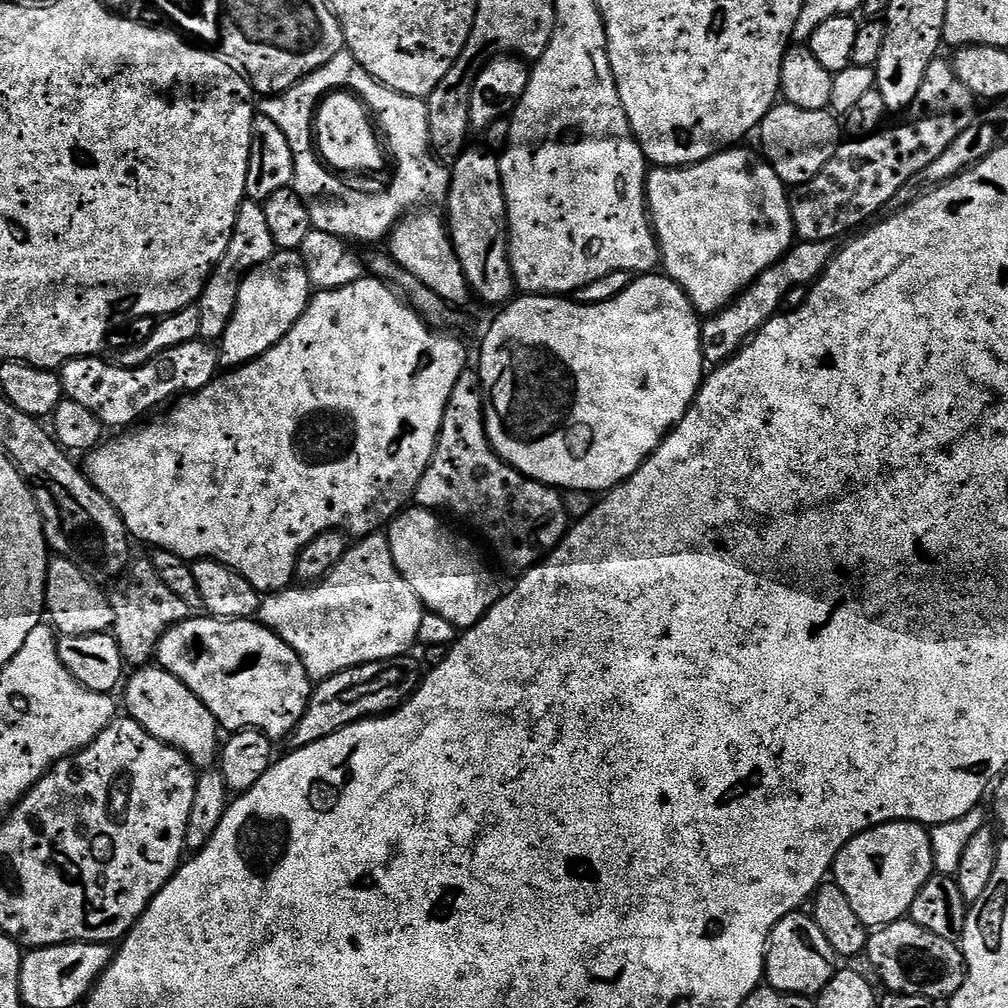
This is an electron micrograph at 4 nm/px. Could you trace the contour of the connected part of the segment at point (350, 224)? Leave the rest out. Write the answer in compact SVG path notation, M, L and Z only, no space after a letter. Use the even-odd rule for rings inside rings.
M347 50L339 52L337 56L335 56L334 58L330 58L330 62L326 66L322 66L321 68L319 68L317 72L310 73L310 75L306 77L305 80L300 80L296 85L294 85L293 88L280 93L279 96L267 97L267 99L265 99L263 103L264 103L264 108L262 104L262 114L266 118L270 118L270 122L274 122L274 126L278 126L278 130L282 130L282 134L286 134L286 142L290 142L290 150L294 154L294 178L292 179L292 188L302 198L302 202L306 206L306 210L310 210L310 218L312 219L313 229L315 229L317 233L329 232L329 234L332 235L332 236L319 236L319 234L310 235L306 238L306 242L304 242L302 246L298 249L298 255L303 263L304 269L306 270L306 274L308 275L308 280L309 282L311 282L313 289L316 289L322 292L329 292L330 290L334 290L335 288L343 288L346 283L346 277L344 277L344 244L336 236L345 236L345 238L348 240L380 240L381 239L380 241L383 241L385 237L387 237L389 233L391 233L392 230L396 228L396 226L400 224L402 220L404 220L406 214L411 213L413 210L423 209L425 206L432 206L428 204L443 205L445 201L447 201L448 187L450 186L452 177L450 175L449 169L445 167L445 165L441 164L440 161L437 160L436 155L432 153L432 143L430 142L430 122L428 121L427 103L425 103L425 101L419 100L418 98L410 98L406 94L398 94L394 90L390 90L389 88L387 88L385 84L383 84L382 82L378 82L375 78L373 78L373 76L369 72L367 72L367 70L364 69L363 66L361 66L357 62L357 60L354 59L354 57L352 57L351 52ZM344 88L360 88L360 92L364 92L364 97L366 98L358 98L358 100L354 100L352 96L348 96L348 94L342 94L342 92L344 92ZM334 90L338 92L338 96L348 96L348 148L334 148L334 146L336 146L336 144L334 144ZM350 160L358 160L358 196L352 196L352 197L349 197L349 195L347 194L342 194L342 178L344 178L344 176L346 176L346 174L350 172ZM364 190L368 190L368 194L370 195L370 198L365 198L364 196L362 196L362 192L364 192Z

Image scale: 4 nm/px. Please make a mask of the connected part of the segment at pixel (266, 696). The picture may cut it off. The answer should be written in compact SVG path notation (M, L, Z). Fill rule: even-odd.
M204 616L173 624L156 645L155 663L181 680L203 702L206 710L214 714L216 723L225 733L245 732L253 728L269 738L287 737L306 714L314 687L314 681L296 651L279 634L255 619L222 620Z

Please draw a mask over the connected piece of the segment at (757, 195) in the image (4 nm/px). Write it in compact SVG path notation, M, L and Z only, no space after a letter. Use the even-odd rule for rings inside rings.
M744 146L725 148L723 152L717 152L715 156L704 160L700 164L691 164L688 168L657 168L653 167L648 174L646 195L648 197L648 215L653 232L656 233L656 242L660 246L660 258L663 271L668 279L676 281L681 290L692 301L692 307L700 314L715 314L728 307L749 286L759 280L763 272L768 271L777 262L784 259L786 253L794 244L794 229L792 226L792 206L790 203L789 189L784 181L778 178L778 174L772 169L771 164L763 159L756 160L752 152L747 152Z

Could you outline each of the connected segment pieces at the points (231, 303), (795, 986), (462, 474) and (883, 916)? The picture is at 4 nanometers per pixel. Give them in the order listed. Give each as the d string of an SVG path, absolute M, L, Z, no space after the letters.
M245 198L238 210L238 218L234 222L234 234L230 238L230 246L220 259L220 263L216 265L216 271L208 277L208 282L194 305L198 310L198 318L202 318L200 339L209 342L219 341L238 306L238 290L242 282L254 269L271 264L277 251L274 238L270 235L270 225L266 222L263 203Z
M797 910L790 913L789 916L782 917L768 935L768 946L764 953L764 980L767 987L777 988L779 992L815 997L836 975L838 957L830 946L830 942L826 942L826 934L822 934L822 930L818 930L816 921L812 919L811 915L804 913L803 916L802 913L803 911Z
M466 370L458 378L448 399L440 437L436 439L436 452L427 472L420 479L420 485L416 487L414 500L419 507L429 510L453 512L456 516L472 516L477 530L488 539L489 546L496 551L496 556L502 563L527 570L545 559L563 540L564 533L570 527L570 517L564 510L564 501L557 489L525 476L497 456L488 442L488 432L484 429L485 403L486 396L482 391L479 375L475 371Z
M910 820L878 824L867 832L860 832L844 845L844 849L836 855L830 872L842 894L850 898L854 914L858 914L860 921L869 929L883 928L885 924L905 919L918 890L922 890L934 872L929 829Z

